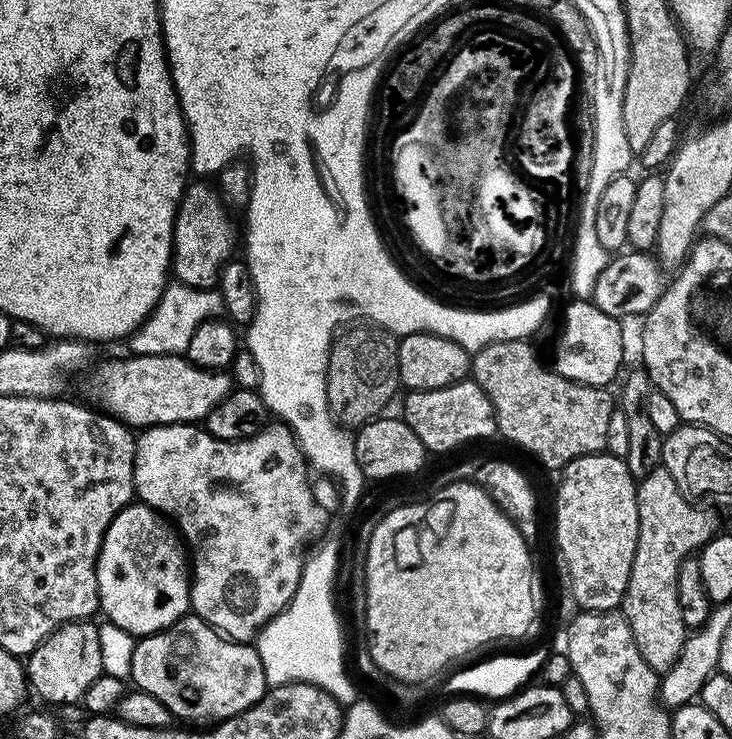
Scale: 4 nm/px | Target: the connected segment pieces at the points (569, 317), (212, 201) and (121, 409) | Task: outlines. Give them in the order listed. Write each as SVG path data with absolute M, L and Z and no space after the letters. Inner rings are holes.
M572 298L564 308L564 325L556 340L556 373L567 380L595 388L611 385L611 380L621 375L620 367L624 364L624 332L620 327L621 321L610 314L602 314L591 299Z
M189 183L184 197L176 208L176 221L172 231L171 275L186 286L216 288L220 283L220 271L233 259L238 248L238 228L232 225L229 209L220 199L219 191L211 183Z
M124 354L121 360L104 360L89 374L88 392L101 404L109 416L116 417L121 424L133 430L143 430L158 424L194 424L199 425L223 400L234 391L234 383L224 370L199 368L188 361L187 355L150 354L134 356Z

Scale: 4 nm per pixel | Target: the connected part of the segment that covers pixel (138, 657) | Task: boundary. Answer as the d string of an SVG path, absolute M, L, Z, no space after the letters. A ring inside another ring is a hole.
M185 614L169 628L137 639L130 680L131 683L136 683L133 685L139 691L158 698L158 702L162 702L162 706L166 706L172 717L180 722L211 721L213 718L225 720L234 714L242 714L242 710L259 702L270 687L262 666L262 658L255 646L228 639L195 614Z

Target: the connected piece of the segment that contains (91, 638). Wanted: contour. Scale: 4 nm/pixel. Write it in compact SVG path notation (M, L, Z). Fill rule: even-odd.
M92 620L63 624L26 657L26 667L31 691L46 703L79 705L86 690L104 675L97 625Z

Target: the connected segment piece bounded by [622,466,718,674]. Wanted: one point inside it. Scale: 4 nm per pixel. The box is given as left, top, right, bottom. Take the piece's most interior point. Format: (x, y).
(671, 527)

